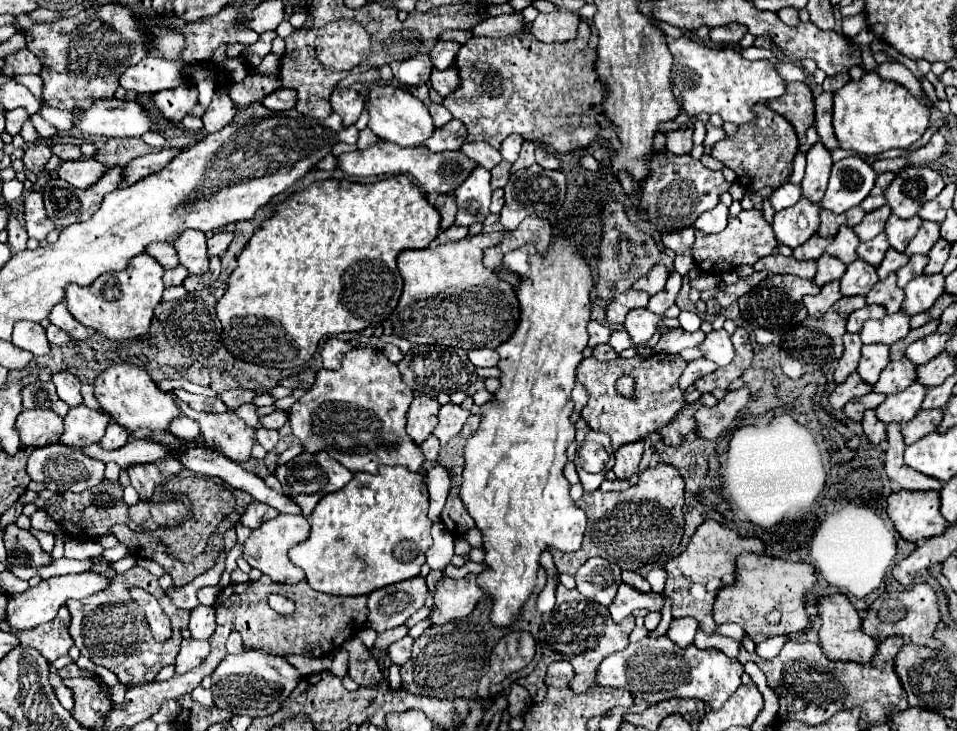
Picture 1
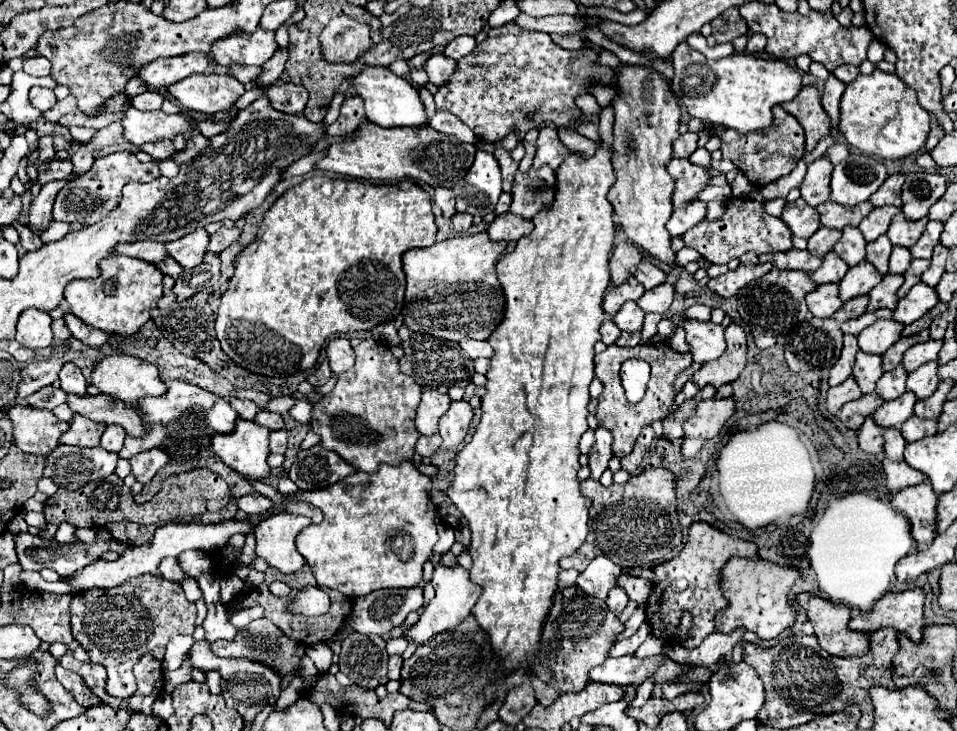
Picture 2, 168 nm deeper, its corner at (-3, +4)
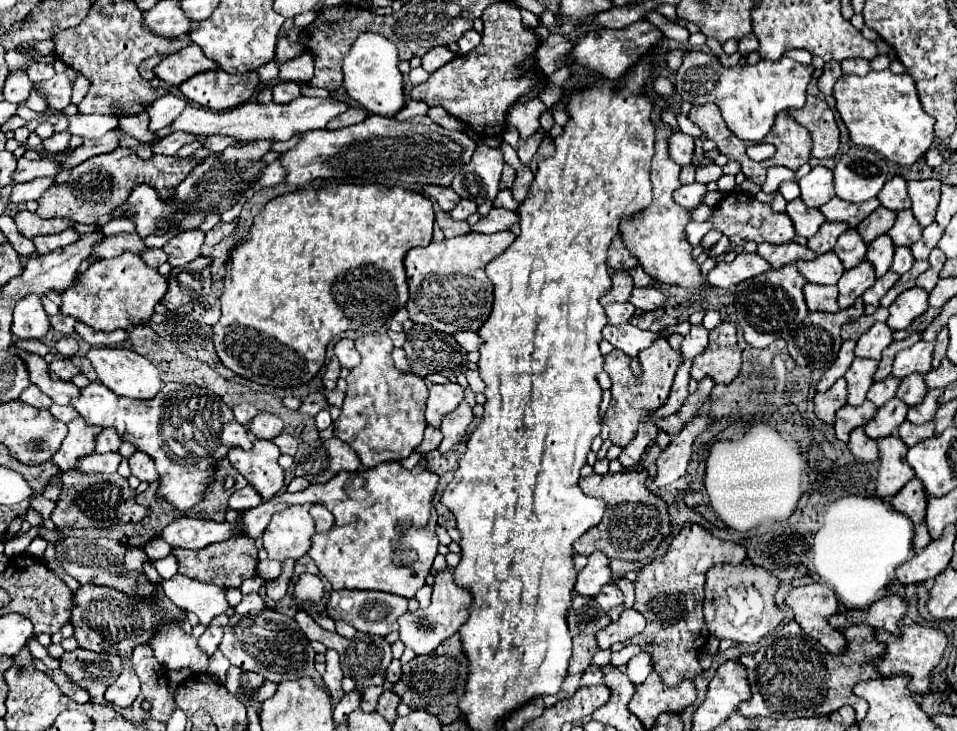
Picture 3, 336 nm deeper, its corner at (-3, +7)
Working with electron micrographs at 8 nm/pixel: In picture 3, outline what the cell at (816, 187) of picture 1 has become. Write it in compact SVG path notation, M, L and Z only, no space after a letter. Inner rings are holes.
M813 167L809 175L799 179L801 187L801 199L805 201L807 207L821 207L827 203L835 193L833 193L833 171L827 167Z

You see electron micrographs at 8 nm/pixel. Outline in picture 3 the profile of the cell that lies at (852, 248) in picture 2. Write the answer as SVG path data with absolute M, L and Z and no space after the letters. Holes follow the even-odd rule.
M847 229L847 233L843 233L837 239L833 251L839 255L845 269L853 269L855 265L859 265L865 259L867 245L863 243L863 237L859 235L857 229Z

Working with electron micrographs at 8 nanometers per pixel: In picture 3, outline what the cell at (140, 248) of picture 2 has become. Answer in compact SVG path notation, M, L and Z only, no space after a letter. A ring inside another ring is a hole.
M117 233L117 235L111 235L111 237L103 239L101 243L97 243L93 249L93 257L111 259L125 251L141 255L145 249L147 249L147 245L141 241L141 237L137 233Z

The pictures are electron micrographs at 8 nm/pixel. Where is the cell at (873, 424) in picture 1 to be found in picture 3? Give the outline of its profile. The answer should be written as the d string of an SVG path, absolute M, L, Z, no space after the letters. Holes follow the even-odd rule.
M863 427L851 431L849 449L851 449L851 453L853 453L857 459L863 459L863 461L877 461L877 459L879 459L877 441L871 441L871 437L867 437L867 435L863 433Z

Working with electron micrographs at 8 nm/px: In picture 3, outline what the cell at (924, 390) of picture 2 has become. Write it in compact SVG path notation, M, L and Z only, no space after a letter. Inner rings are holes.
M921 373L907 375L897 389L897 397L903 399L909 407L919 405L925 395L927 395L927 385L925 385L925 375Z

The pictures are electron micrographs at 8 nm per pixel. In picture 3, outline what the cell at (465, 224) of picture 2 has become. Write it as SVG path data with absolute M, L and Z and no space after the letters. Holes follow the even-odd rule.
M461 199L459 205L449 213L453 221L465 221L469 215L473 215L477 211L477 205L475 201L469 201L469 199Z

